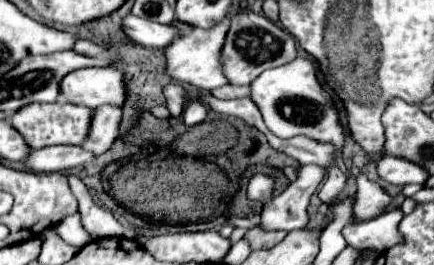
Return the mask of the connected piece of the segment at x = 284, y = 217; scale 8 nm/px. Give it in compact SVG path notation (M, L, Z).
M320 165L302 167L302 171L298 173L296 181L290 183L282 195L278 195L278 197L270 199L268 203L264 203L264 211L260 213L263 229L294 231L294 229L305 228L309 221L307 207L310 198L316 192L322 179L324 179L324 173L326 173L326 167L320 167Z

